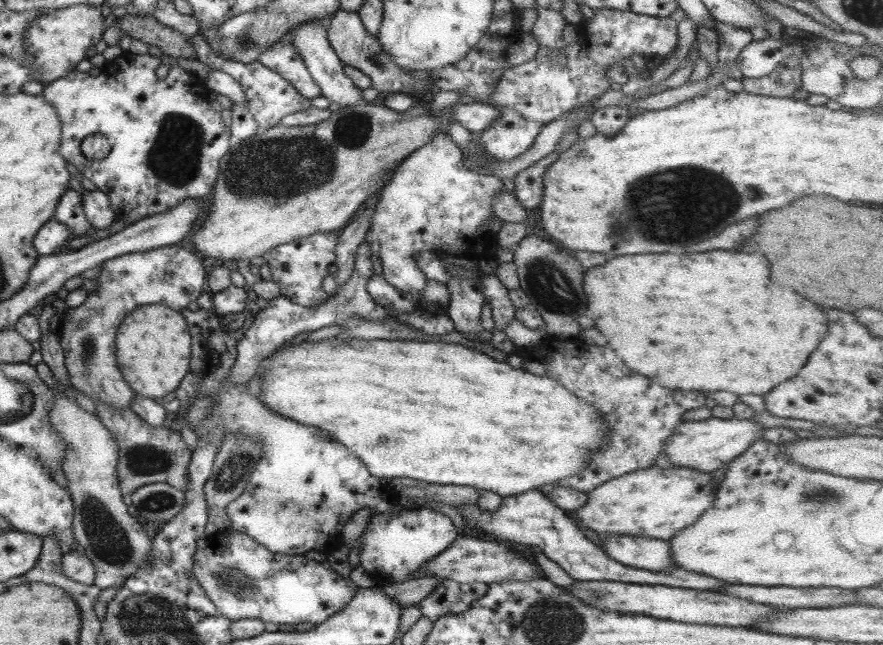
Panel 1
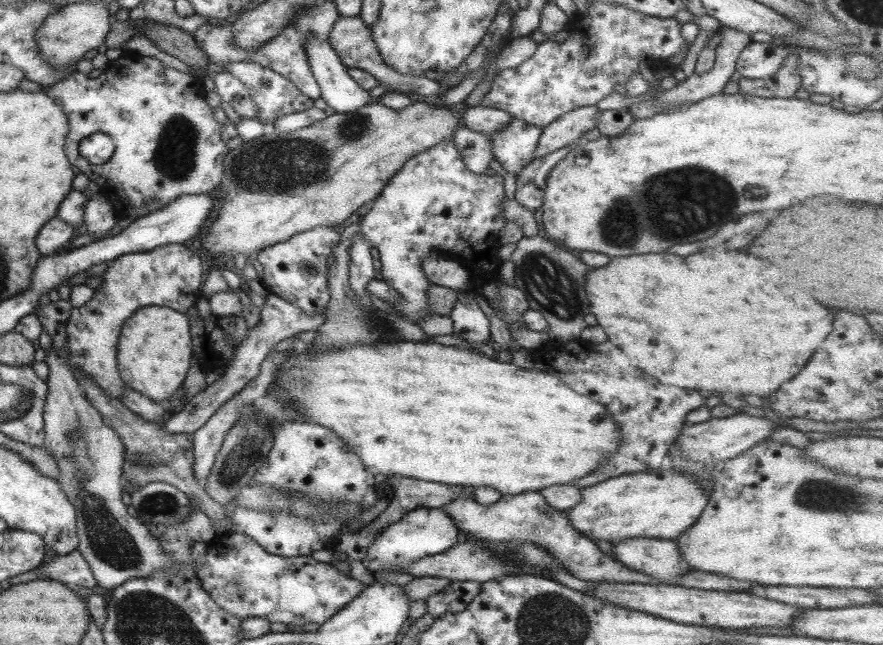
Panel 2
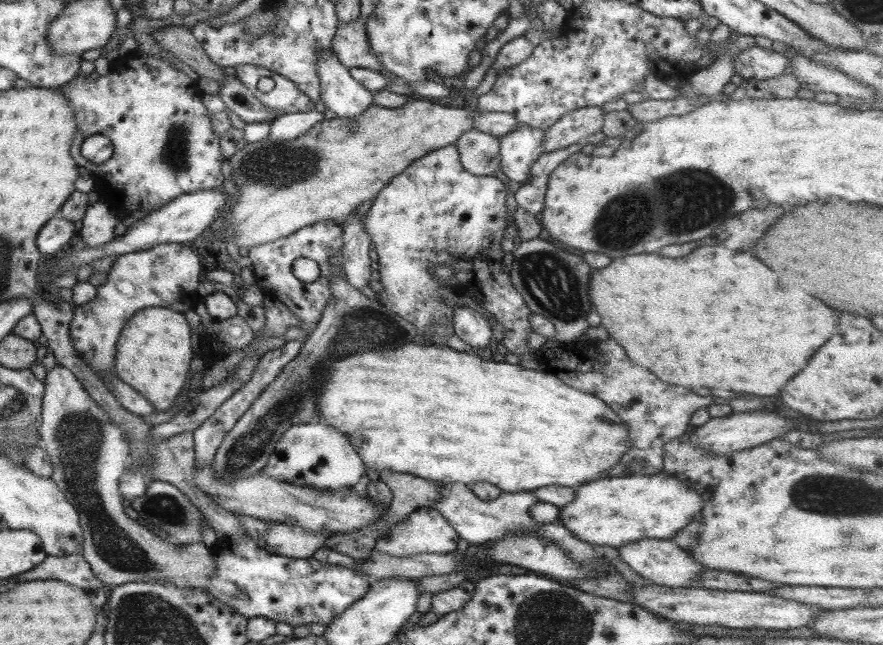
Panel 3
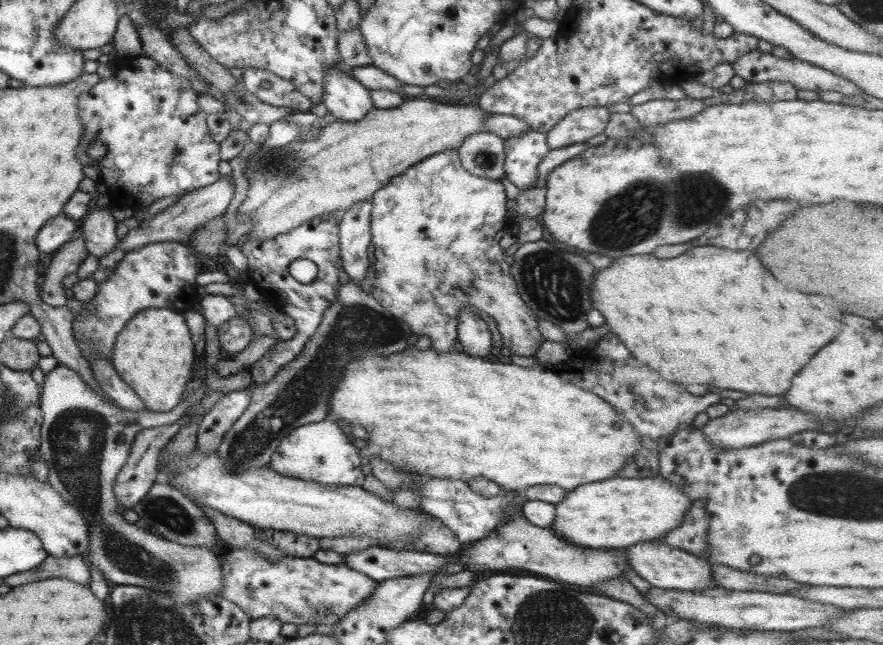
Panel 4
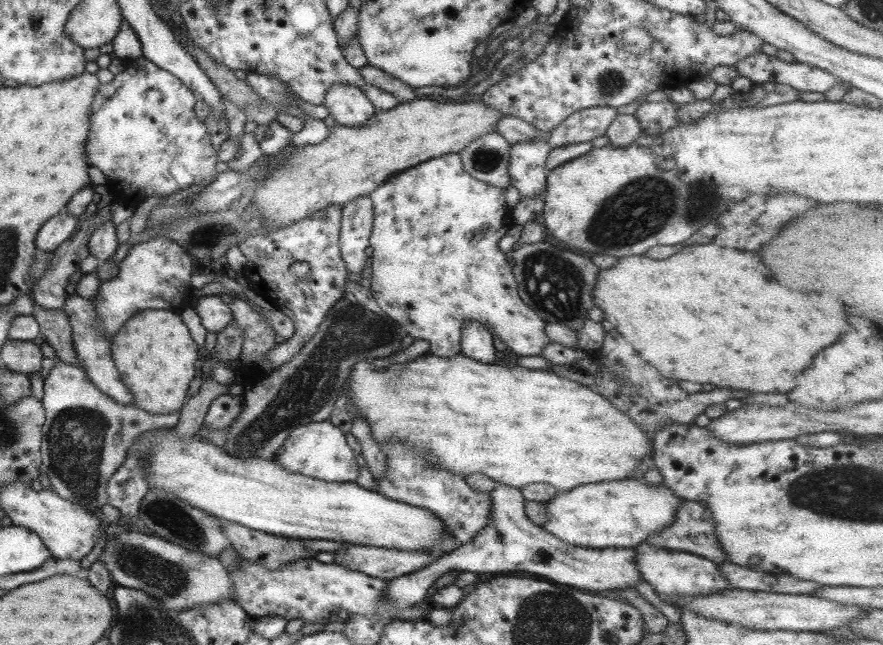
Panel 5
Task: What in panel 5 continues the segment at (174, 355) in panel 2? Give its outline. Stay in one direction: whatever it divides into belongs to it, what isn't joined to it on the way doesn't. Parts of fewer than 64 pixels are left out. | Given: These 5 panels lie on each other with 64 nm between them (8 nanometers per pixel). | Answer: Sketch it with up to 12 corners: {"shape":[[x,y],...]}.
{"shape":[[145,309],[110,342],[134,406],[179,411],[197,350],[179,314]]}

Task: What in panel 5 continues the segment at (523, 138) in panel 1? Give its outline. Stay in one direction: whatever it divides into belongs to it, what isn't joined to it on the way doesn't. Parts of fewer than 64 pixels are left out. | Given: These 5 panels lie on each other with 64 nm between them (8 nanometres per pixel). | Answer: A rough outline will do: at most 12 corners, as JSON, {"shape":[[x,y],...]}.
{"shape":[[541,137],[509,148],[509,184],[521,197],[544,194],[551,150]]}

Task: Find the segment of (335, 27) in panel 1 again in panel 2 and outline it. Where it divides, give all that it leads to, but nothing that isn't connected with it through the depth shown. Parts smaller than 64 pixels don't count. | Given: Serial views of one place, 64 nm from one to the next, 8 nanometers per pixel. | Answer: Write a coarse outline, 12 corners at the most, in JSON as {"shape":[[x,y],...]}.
{"shape":[[338,16],[328,44],[346,66],[369,72],[395,93],[440,96],[425,77],[397,74],[385,64],[370,30]]}

